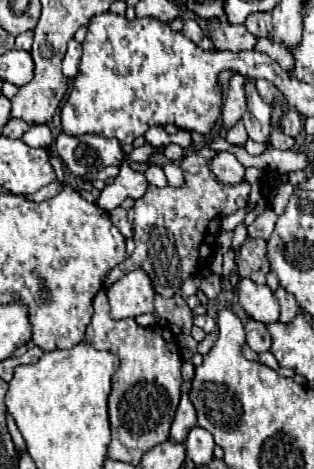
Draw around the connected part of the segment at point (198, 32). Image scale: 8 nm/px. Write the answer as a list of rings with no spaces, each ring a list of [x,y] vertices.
[[[188,19],[184,23],[184,29],[182,29],[182,35],[188,37],[192,43],[200,43],[204,39],[204,31],[200,29],[200,25],[194,21],[194,19]]]

